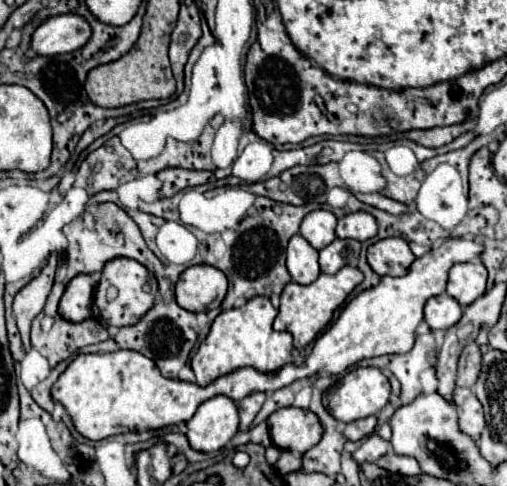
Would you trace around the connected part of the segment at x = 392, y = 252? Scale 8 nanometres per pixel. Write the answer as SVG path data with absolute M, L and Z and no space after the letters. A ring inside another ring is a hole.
M388 237L368 247L368 265L378 277L406 275L414 255L402 237Z

